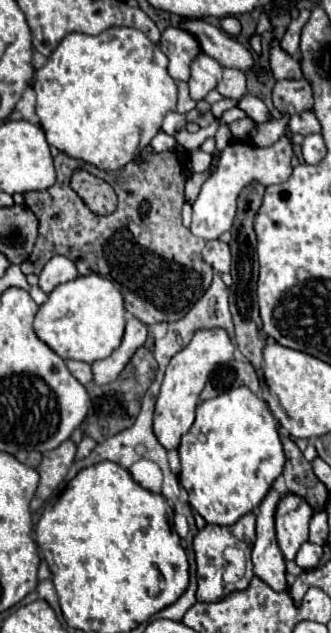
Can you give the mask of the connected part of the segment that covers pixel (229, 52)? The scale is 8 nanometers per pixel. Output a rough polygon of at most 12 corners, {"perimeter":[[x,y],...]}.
{"perimeter":[[199,19],[179,27],[223,67],[245,71],[251,53],[221,29]]}

